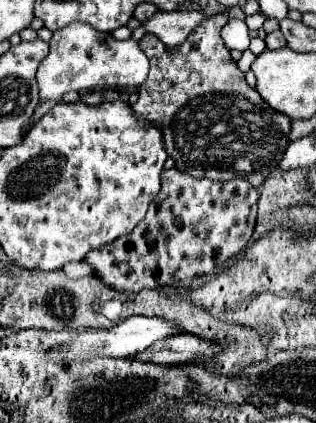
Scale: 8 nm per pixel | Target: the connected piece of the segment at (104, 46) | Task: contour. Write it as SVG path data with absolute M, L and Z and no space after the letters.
M70 23L54 31L54 37L50 41L50 55L42 61L36 73L40 103L60 103L62 97L70 91L90 93L104 89L138 89L146 81L148 69L148 57L140 51L136 41L116 41L112 39L112 35L96 31L88 23Z

